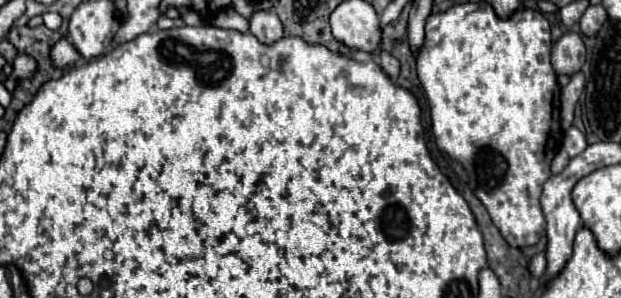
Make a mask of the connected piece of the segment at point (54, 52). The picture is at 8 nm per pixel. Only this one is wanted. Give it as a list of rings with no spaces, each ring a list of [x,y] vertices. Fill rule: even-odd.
[[[62,38],[58,40],[52,50],[50,50],[50,60],[52,60],[52,66],[58,68],[58,70],[68,70],[74,62],[80,60],[80,54],[78,50],[74,48],[74,44],[68,40],[68,38]]]

